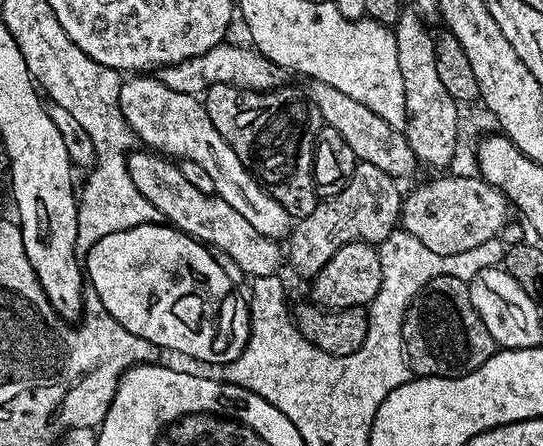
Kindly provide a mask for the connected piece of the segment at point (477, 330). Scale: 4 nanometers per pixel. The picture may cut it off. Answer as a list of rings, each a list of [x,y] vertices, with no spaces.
[[[457,276],[435,278],[415,297],[401,327],[401,345],[405,348],[410,373],[418,377],[465,376],[471,370],[483,366],[483,362],[487,362],[487,358],[491,358],[495,351],[491,334],[487,334],[487,326],[483,326],[483,318],[479,318],[475,306],[471,306],[468,283]]]

